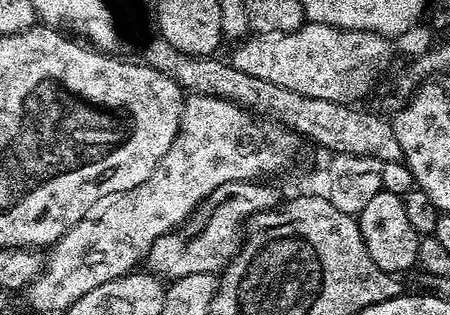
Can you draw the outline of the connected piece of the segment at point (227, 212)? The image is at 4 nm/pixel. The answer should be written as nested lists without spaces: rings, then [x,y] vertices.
[[[235,180],[226,182],[222,189],[223,195],[216,204],[216,212],[208,216],[208,221],[201,226],[185,244],[176,244],[175,235],[169,234],[158,238],[146,257],[147,271],[171,282],[181,280],[190,274],[219,274],[238,254],[246,235],[246,222],[260,212],[268,212],[281,203],[279,196],[268,182]]]

